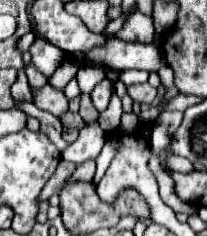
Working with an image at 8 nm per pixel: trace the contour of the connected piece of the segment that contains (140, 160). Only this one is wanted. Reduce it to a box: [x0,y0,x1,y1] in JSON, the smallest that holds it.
[97,129,159,213]

